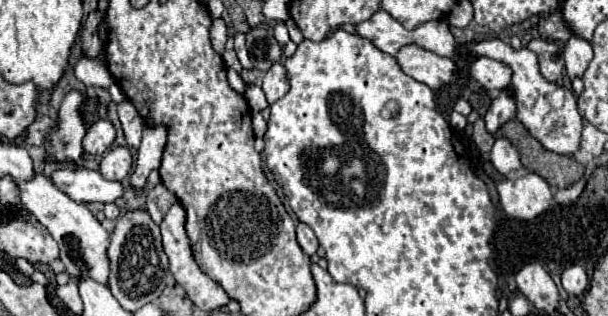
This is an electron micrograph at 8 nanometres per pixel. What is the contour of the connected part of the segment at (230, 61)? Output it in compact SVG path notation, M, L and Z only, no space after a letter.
M233 28L228 29L228 40L225 46L225 50L222 54L223 61L226 67L231 67L241 74L243 68L237 58L236 52L234 50L234 34Z

